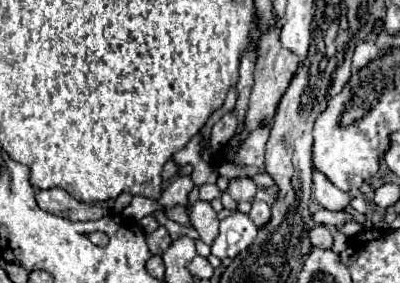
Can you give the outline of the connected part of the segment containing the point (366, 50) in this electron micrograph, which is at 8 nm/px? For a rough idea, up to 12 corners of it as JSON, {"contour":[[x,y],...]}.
{"contour":[[382,22],[362,44],[356,46],[352,68],[364,68],[378,56],[376,38],[382,30]]}

